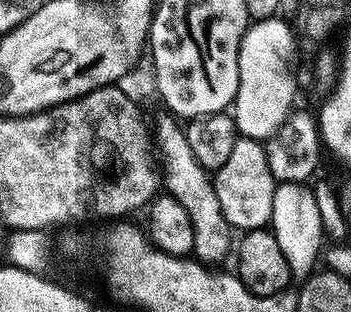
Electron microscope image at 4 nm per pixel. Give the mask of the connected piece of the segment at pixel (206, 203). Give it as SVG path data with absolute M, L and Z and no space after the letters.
M161 111L157 117L157 126L151 129L151 133L152 136L153 133L157 136L155 153L159 158L159 173L163 178L164 192L174 197L187 210L187 216L191 218L191 227L195 227L192 256L210 267L216 266L216 261L223 260L228 253L230 256L235 245L235 230L227 223L223 207L219 207L219 195L215 195L210 170L204 169L199 159L195 159L195 154L191 152L191 146L185 138L184 128L172 113Z

